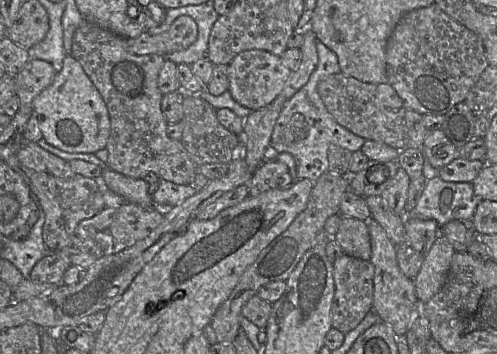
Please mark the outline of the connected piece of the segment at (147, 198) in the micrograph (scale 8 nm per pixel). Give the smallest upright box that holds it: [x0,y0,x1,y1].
[103,167,155,208]

